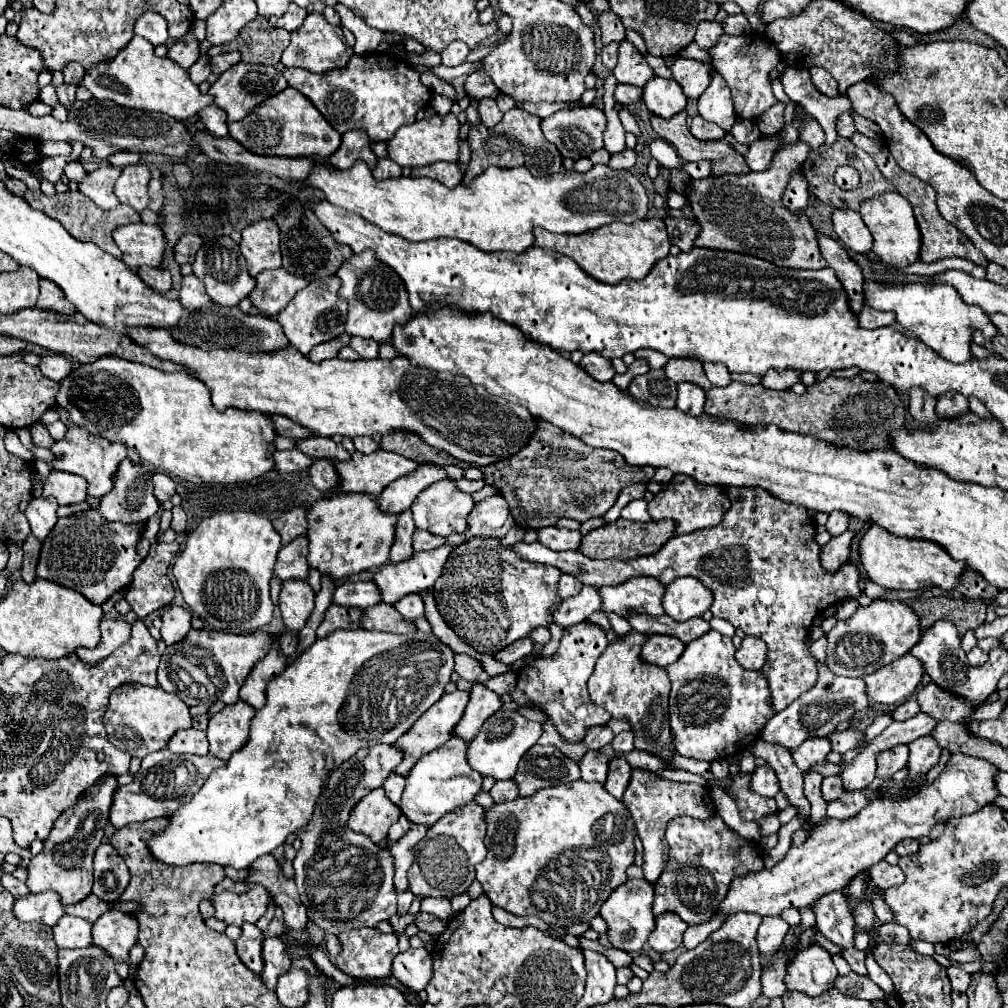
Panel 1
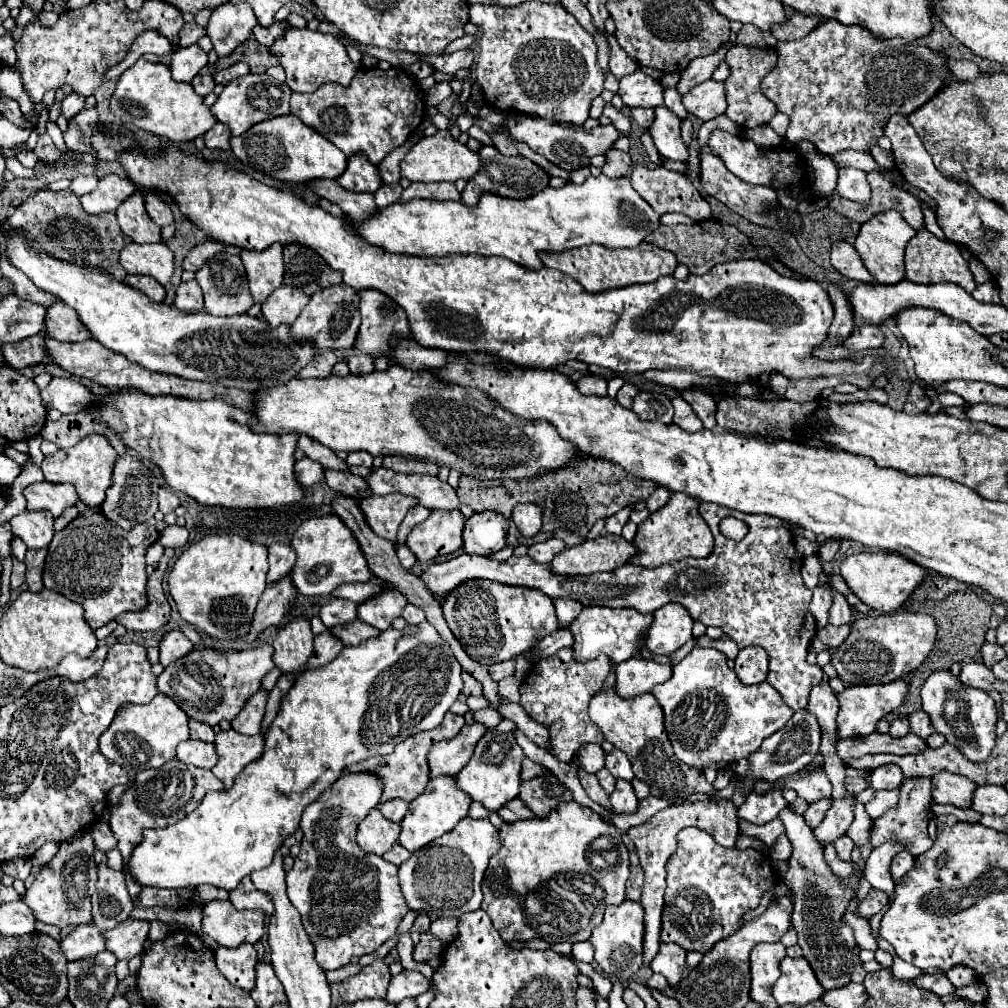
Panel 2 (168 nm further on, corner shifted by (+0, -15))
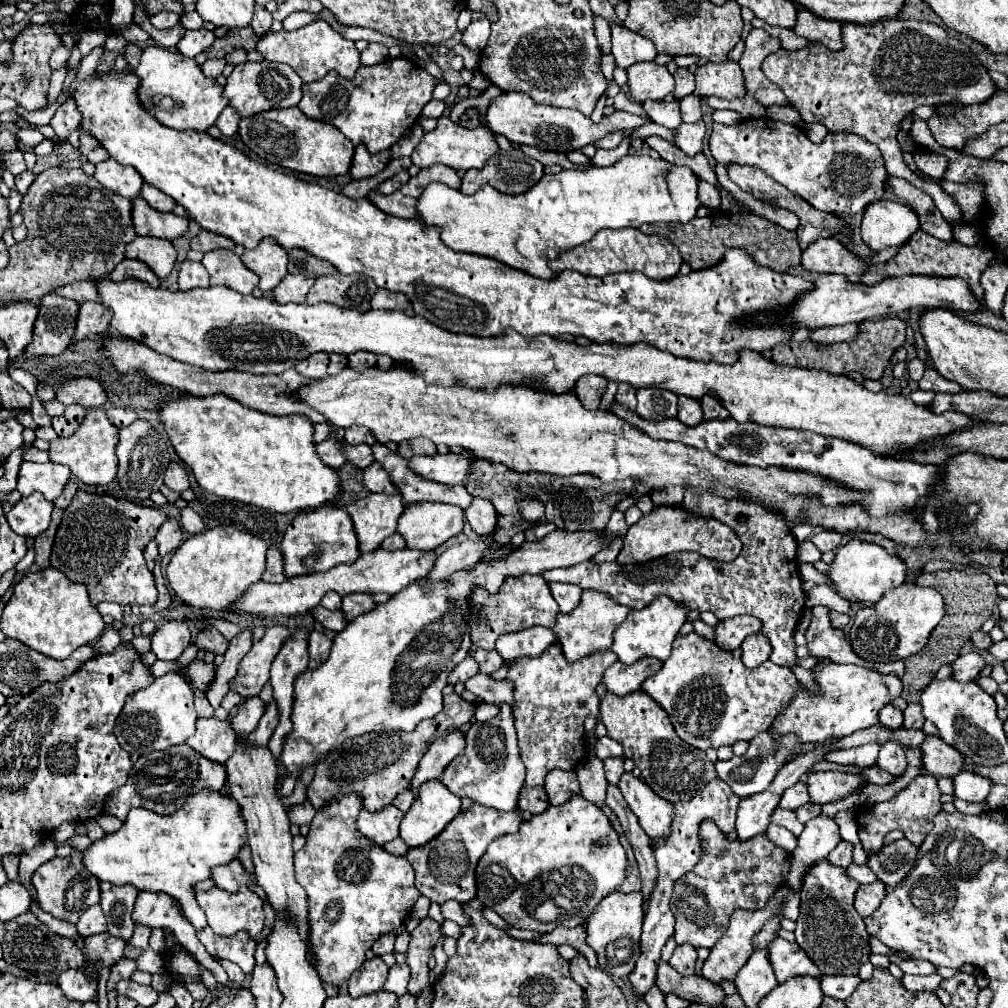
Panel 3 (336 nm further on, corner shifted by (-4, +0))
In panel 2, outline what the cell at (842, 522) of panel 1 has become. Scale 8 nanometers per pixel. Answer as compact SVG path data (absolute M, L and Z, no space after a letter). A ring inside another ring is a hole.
M833 539L833 541L825 541L821 547L819 547L819 557L821 561L833 561L833 557L839 553L839 541Z

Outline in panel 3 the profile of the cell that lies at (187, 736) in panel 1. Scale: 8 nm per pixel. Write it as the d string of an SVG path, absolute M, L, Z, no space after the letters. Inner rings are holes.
M211 716L197 720L197 730L187 740L187 744L201 756L225 764L235 752L237 736L229 722L221 722L215 716Z

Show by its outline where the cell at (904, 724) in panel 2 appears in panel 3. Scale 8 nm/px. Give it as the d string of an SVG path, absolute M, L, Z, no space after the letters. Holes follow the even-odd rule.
M885 706L881 712L879 712L879 722L885 724L887 728L901 728L903 726L903 712L895 706Z

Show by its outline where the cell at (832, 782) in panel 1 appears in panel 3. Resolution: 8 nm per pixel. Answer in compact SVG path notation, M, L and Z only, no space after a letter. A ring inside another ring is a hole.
M807 802L805 806L797 808L797 810L795 810L795 814L797 814L797 820L799 820L801 824L807 824L807 820L811 820L811 818L815 818L815 816L819 816L819 814L821 814L821 806Z

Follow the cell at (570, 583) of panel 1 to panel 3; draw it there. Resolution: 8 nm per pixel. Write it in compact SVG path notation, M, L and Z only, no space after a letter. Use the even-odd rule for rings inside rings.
M549 582L551 594L559 604L559 612L569 614L573 612L573 608L577 608L579 600L581 600L581 588L577 588L575 584L563 584L563 582Z

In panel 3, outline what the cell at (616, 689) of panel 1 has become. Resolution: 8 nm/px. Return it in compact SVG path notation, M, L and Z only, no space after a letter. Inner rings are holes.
M633 692L625 698L605 694L601 700L601 722L607 728L607 736L623 746L623 756L631 758L641 772L641 778L651 786L651 790L671 804L691 800L709 780L717 778L713 762L705 760L701 750L695 750L681 742L675 734L669 716L663 712L655 700L645 696L645 692Z

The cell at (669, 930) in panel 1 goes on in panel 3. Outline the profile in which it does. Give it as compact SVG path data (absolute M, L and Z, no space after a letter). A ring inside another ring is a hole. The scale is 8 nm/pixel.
M683 944L683 946L677 946L669 964L681 974L681 976L691 976L695 974L695 962L697 962L697 952L693 946L689 944Z

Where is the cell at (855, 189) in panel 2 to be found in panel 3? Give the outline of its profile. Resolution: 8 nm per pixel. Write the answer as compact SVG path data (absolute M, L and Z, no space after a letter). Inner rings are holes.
M763 118L763 122L741 120L733 126L715 122L709 148L713 158L717 160L715 174L719 178L719 184L727 188L737 198L737 202L745 204L751 210L751 214L763 218L765 218L765 202L755 200L749 192L743 192L737 184L729 180L727 174L729 164L757 166L769 176L773 176L777 182L785 184L791 192L799 194L813 208L831 214L833 212L857 214L865 210L869 204L883 200L883 194L887 190L885 186L887 170L879 148L873 146L869 140L851 132L827 134L823 142L815 144L805 136L801 128L785 122L775 122L771 118Z

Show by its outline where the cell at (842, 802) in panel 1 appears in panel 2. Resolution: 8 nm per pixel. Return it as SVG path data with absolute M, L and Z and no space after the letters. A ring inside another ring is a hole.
M843 835L841 839L837 839L835 843L835 849L837 849L837 855L843 859L843 861L849 861L851 859L851 851L853 851L853 841L849 835Z

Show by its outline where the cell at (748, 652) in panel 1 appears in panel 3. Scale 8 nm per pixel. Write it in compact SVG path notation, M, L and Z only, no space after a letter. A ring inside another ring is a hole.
M761 632L749 634L741 644L741 660L747 668L757 668L765 660L769 660L769 654L771 654L769 638L763 636Z

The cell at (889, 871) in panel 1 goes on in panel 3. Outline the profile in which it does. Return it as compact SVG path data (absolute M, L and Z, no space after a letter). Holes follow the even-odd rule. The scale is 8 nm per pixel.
M879 880L873 882L873 884L859 886L859 890L855 892L855 908L857 908L857 914L861 918L871 916L879 908L879 904L881 904L883 898L885 898L885 886Z

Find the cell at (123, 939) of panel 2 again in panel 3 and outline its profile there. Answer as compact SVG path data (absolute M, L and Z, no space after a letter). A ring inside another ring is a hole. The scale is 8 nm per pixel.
M139 892L133 918L137 924L145 924L151 928L169 928L177 936L177 940L183 944L183 948L187 952L191 952L199 964L207 966L215 974L219 984L227 986L229 978L227 978L225 970L205 950L205 946L197 940L195 928L185 918L185 914L183 914L183 910L175 898L159 894L159 892Z

